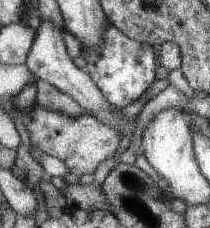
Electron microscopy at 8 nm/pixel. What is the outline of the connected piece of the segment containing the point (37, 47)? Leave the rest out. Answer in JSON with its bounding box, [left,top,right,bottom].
[24,21,135,135]

